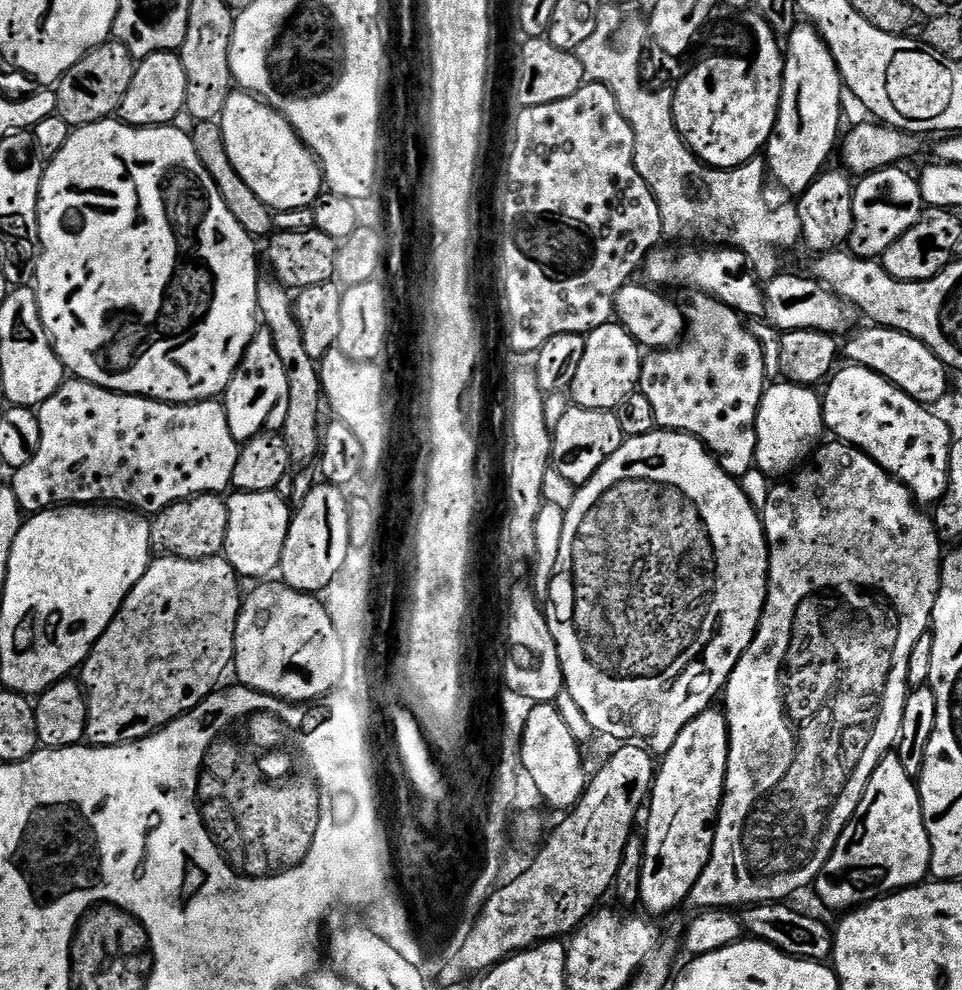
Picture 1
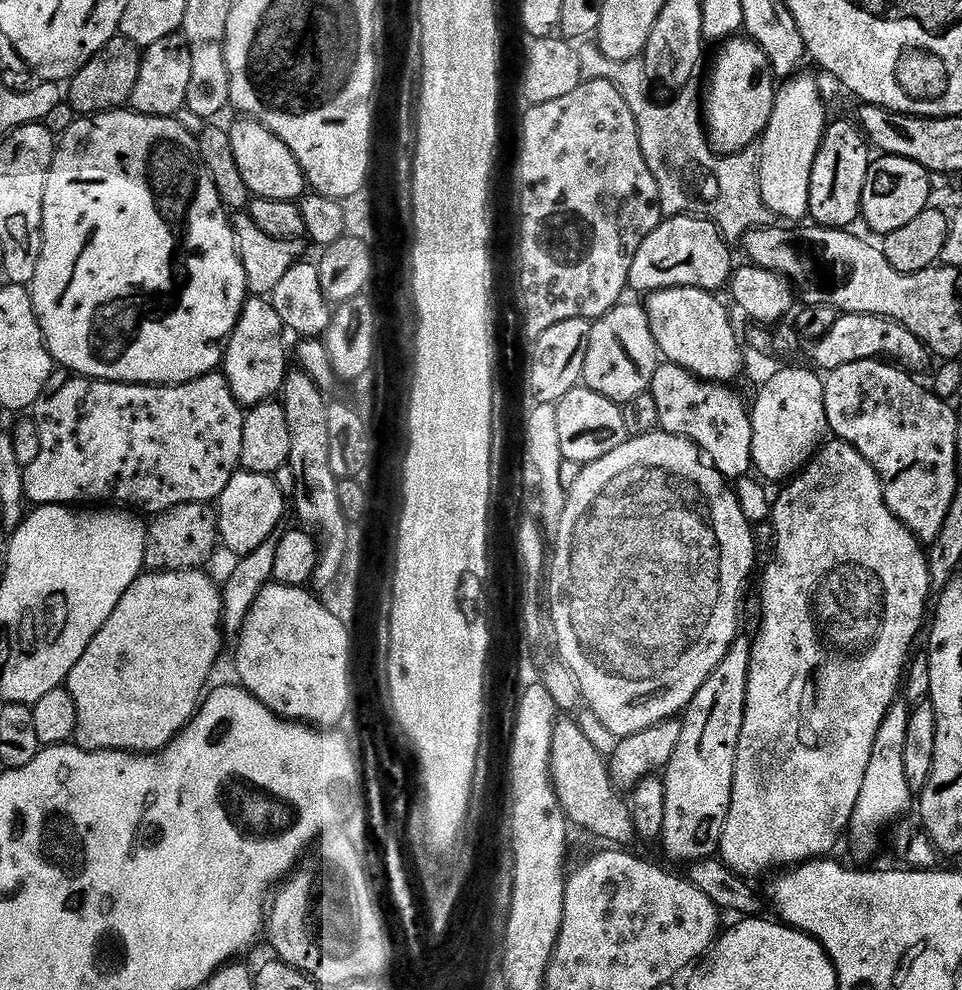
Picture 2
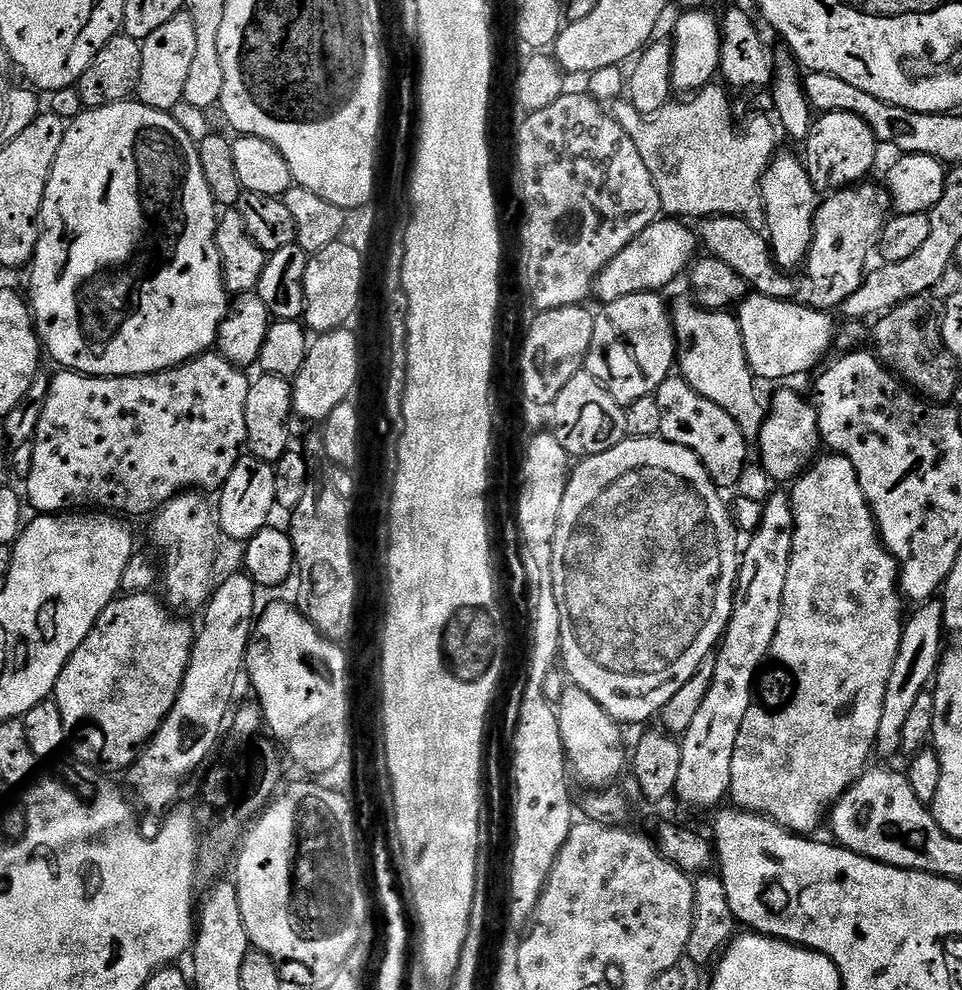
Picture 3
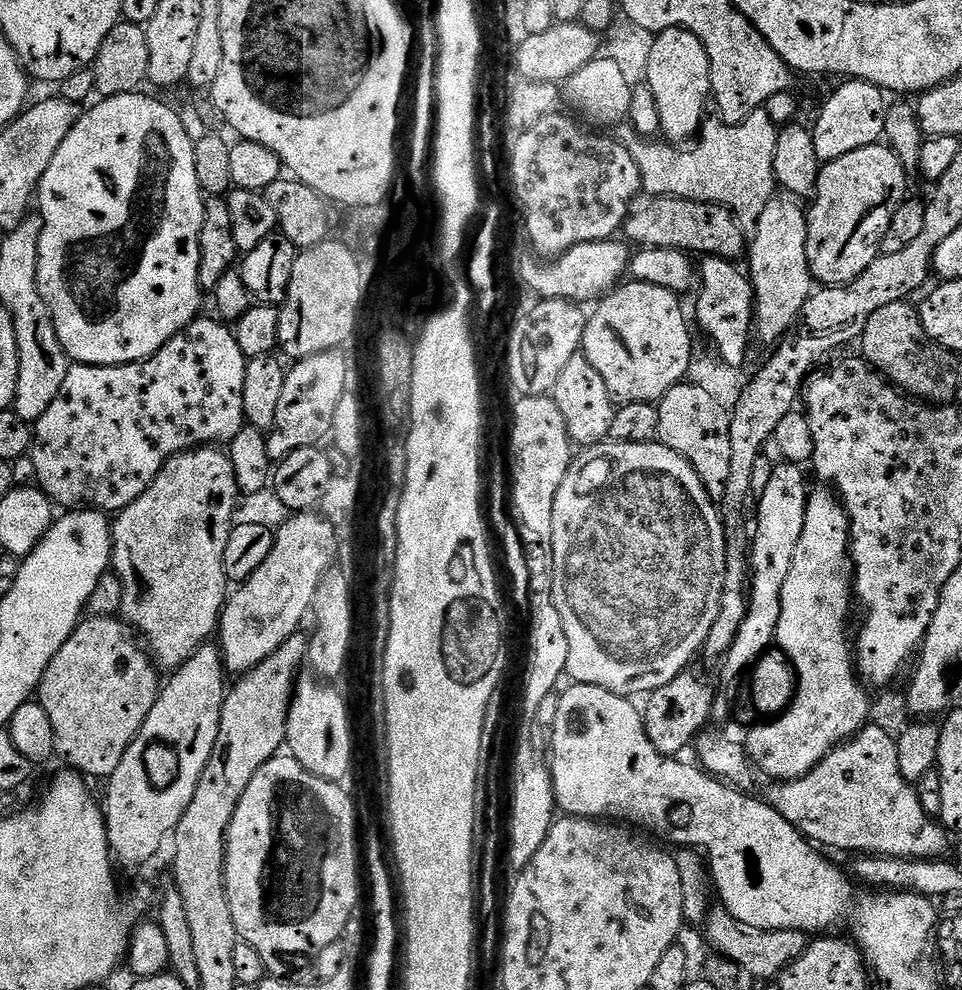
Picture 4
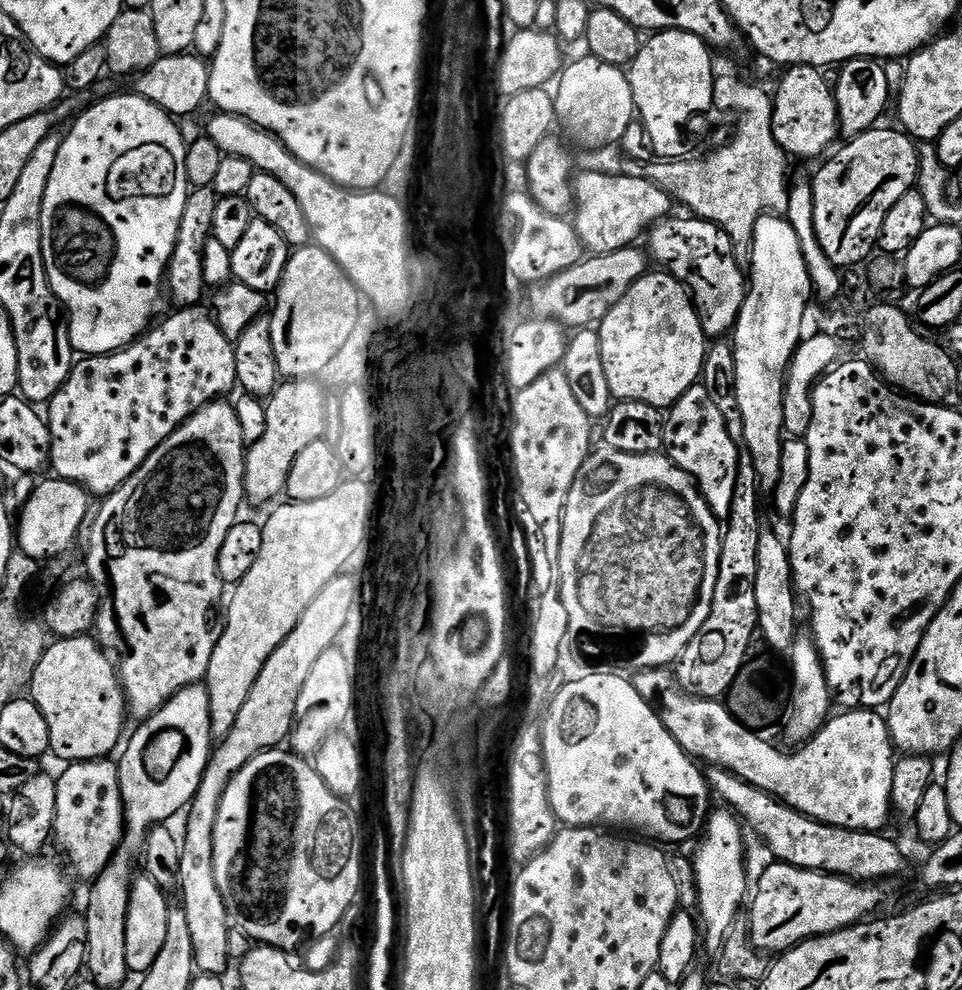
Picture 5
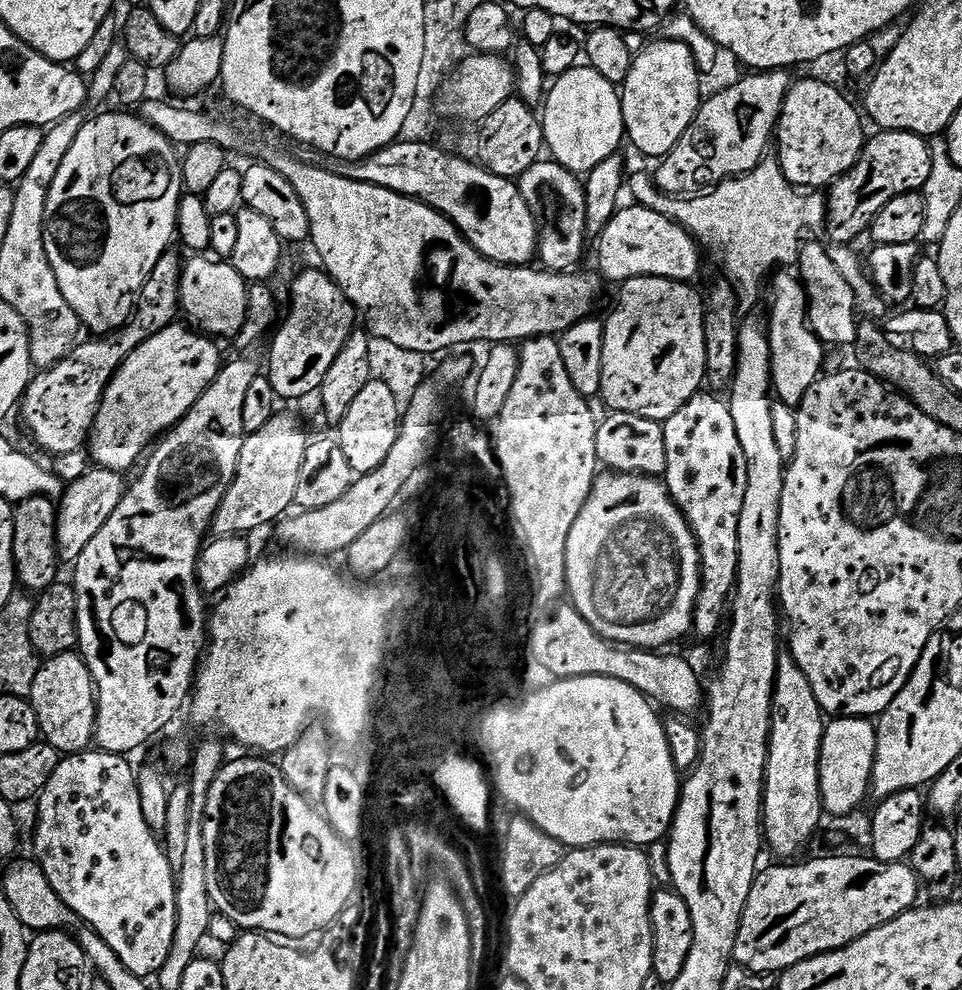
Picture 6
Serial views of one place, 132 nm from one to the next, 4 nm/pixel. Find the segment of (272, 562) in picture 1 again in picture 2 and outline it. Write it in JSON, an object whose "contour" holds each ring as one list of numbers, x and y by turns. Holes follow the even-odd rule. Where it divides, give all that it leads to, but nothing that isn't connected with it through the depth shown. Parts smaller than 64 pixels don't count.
{"contour":[[237,470,230,482,226,482,226,490,222,490,218,501,218,536,223,547,225,544,236,558,250,554,250,550,258,550,258,546,262,546,262,542,266,542,266,538,270,538,270,534,281,527,284,501,286,495,271,475]]}

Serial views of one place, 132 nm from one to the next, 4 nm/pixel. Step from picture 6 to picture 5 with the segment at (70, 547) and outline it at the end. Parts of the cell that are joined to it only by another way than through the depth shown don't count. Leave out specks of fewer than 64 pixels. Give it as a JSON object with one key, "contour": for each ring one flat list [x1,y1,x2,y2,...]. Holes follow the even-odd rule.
{"contour":[[51,478,44,480,33,487,28,500,23,501,18,516,18,527,14,536,18,541,19,551,25,552,30,558,45,562,52,560,55,556,60,556,76,540,76,535,80,532,80,527,89,519,88,503,90,497,83,488,70,483,69,480]]}

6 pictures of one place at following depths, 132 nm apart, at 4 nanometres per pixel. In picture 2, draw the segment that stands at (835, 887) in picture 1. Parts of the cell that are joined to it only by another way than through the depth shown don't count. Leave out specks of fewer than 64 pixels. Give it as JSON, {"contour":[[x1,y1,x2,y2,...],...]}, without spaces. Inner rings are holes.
{"contour":[[898,698,890,706,886,718,882,720,882,726,878,726,878,738,874,738,874,750,870,750,870,766,866,766,866,778,862,778,862,794,858,794,856,809,852,812,850,825,850,837,856,843,860,852,872,852,879,842,879,832,889,824,895,825,901,819,900,816,908,808,908,803,913,803,914,793,910,786,906,786,906,769,904,768,906,755,906,730,910,730,910,718,912,713,909,705,903,699]]}

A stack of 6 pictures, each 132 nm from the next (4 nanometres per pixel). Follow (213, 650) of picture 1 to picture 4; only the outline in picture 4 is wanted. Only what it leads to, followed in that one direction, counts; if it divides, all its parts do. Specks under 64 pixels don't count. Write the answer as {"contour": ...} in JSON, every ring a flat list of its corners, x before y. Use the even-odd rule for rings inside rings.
{"contour":[[88,616,81,619,66,646,62,646,62,650,54,654,50,666,46,666,46,674,38,689,38,702,50,717,50,726,54,726,56,756,64,759,69,769,85,777,107,778,118,770,122,754,126,754,130,742,134,742,150,710,154,710,154,702,160,697,161,673,138,640,136,645,135,638,137,640,133,629,123,619,116,616]]}

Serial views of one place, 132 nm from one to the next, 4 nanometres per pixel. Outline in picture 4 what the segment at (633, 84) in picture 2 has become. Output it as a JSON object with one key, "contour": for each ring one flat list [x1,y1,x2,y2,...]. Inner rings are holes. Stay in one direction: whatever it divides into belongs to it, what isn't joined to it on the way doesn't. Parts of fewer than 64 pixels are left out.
{"contour":[[765,110,750,114,750,118,740,124,708,118,691,146,659,142,638,152,640,175,655,195,677,196,683,200,723,204,725,208,731,208,745,233,752,234,760,223,762,210,772,203,778,188,774,174,777,135,778,125]]}

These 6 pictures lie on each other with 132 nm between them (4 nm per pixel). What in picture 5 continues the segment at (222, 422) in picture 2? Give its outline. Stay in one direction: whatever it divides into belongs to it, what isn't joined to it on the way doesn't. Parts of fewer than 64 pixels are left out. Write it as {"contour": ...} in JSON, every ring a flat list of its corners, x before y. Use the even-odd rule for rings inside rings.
{"contour":[[197,306,173,313,160,325,149,327,139,340,120,352,77,359,58,394,46,405,46,421,52,439,50,468,56,471,53,473,59,479,83,488,89,497,107,498,119,490,174,430,207,404,227,397,224,395,237,387,233,341,222,334,209,309,207,312,204,306]]}

